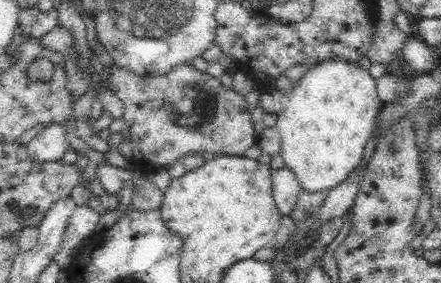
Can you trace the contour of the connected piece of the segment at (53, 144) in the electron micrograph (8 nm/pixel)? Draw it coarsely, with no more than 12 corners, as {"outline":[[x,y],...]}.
{"outline":[[65,124],[42,128],[26,145],[39,163],[69,150]]}

